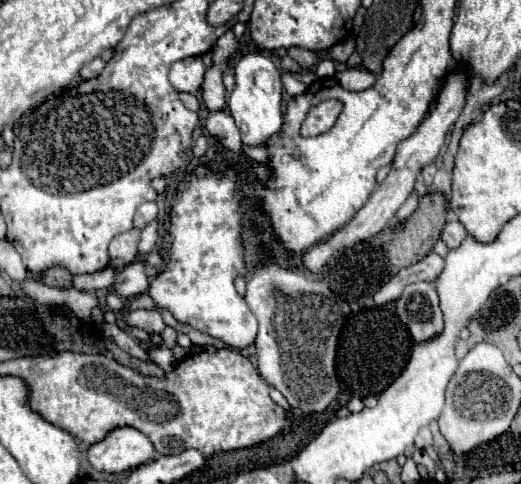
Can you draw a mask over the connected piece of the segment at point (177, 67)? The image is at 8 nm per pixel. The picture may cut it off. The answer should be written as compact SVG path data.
M200 56L184 58L170 68L170 82L178 92L198 94L202 82L204 82L204 70L206 68L204 68Z

